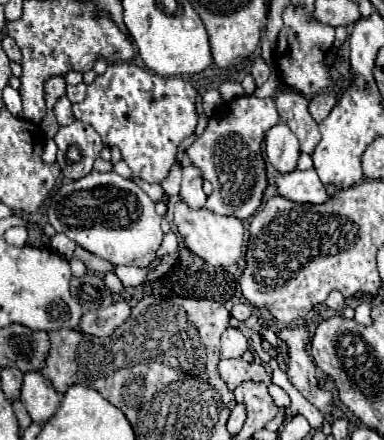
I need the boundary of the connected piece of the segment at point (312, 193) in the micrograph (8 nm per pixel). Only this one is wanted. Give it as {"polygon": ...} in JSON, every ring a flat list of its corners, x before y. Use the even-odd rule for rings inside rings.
{"polygon":[[295,170,277,178,279,194,293,200,293,202,309,202,309,204,323,204,329,200,325,184,319,180,315,170]]}

